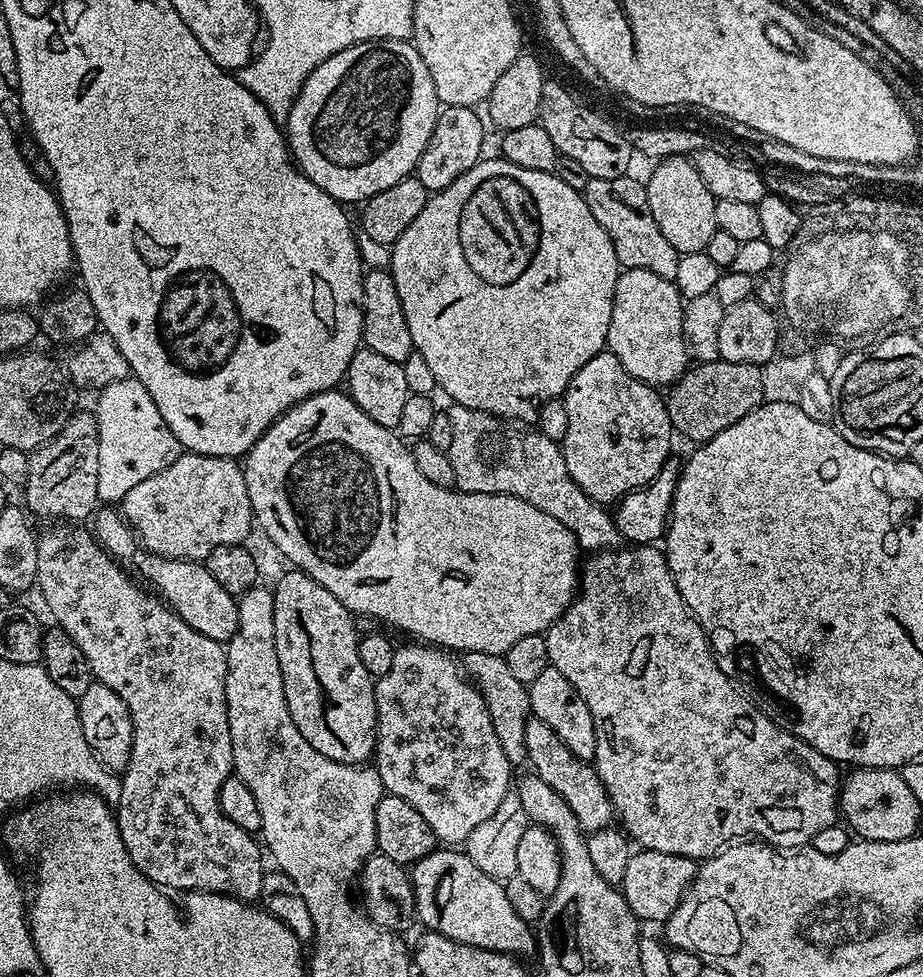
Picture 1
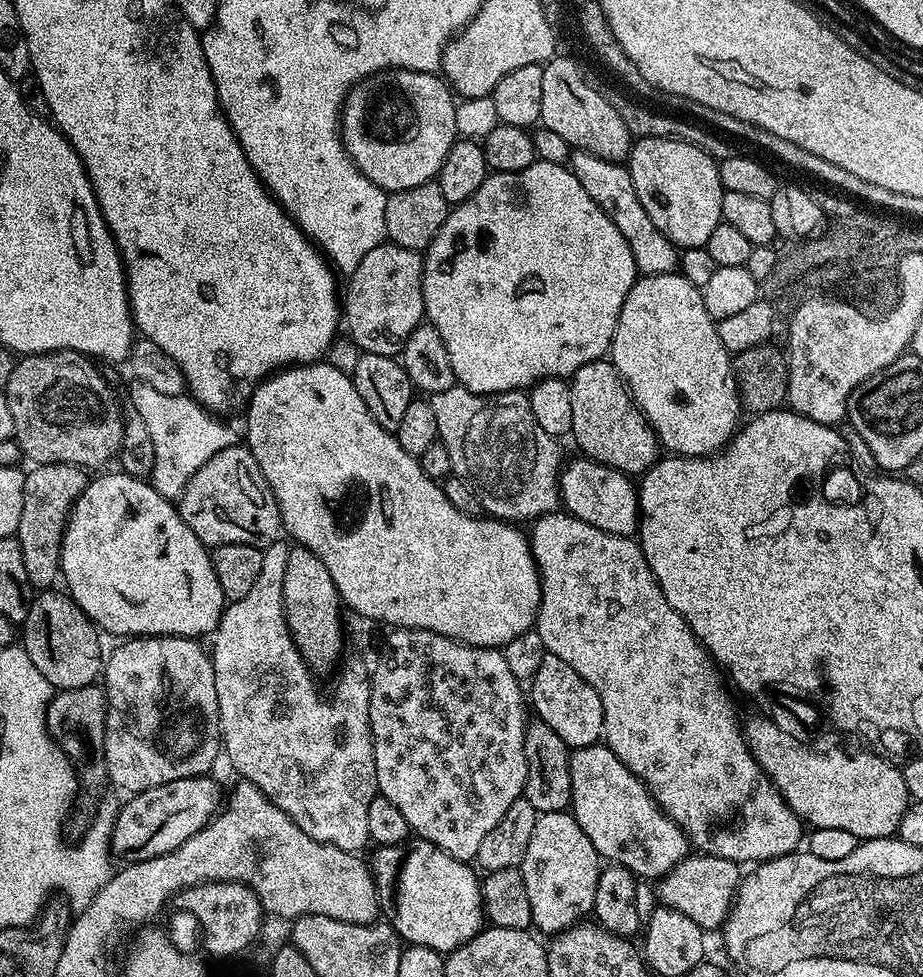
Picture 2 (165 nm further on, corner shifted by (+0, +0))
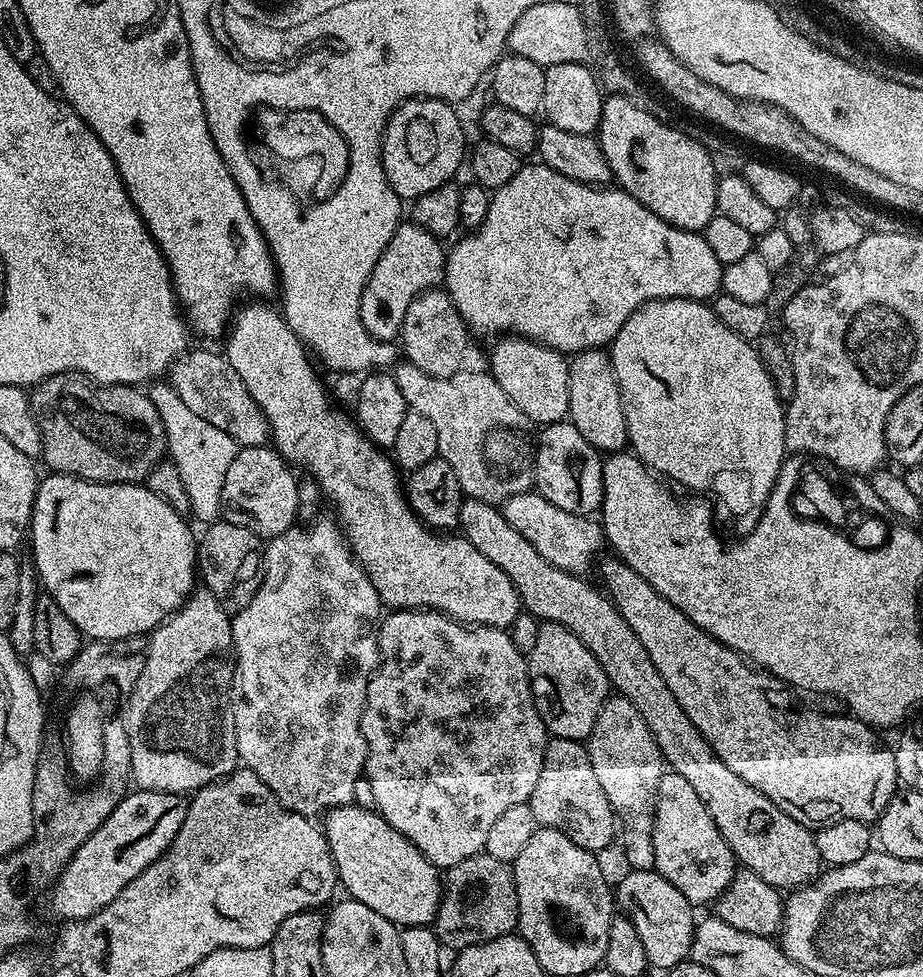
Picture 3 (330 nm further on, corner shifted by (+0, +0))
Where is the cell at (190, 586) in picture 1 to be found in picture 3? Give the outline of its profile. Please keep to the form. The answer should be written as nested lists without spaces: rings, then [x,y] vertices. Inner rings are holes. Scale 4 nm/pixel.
[[[48,474],[36,485],[36,500],[32,504],[32,522],[30,525],[30,544],[32,553],[30,559],[36,566],[36,573],[40,576],[43,591],[62,606],[62,614],[74,622],[81,637],[93,640],[121,640],[131,636],[147,637],[151,632],[172,616],[192,595],[198,584],[198,565],[196,562],[197,537],[192,537],[188,529],[189,521],[179,516],[173,508],[166,506],[158,494],[154,494],[143,483],[139,484],[97,484],[95,480],[78,480],[75,476],[63,474]]]

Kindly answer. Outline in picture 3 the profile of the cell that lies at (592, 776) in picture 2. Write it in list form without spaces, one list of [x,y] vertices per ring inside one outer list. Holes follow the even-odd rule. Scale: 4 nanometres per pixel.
[[[665,771],[656,795],[656,817],[654,818],[655,872],[662,874],[666,882],[678,886],[693,906],[715,905],[730,886],[738,871],[736,855],[730,850],[726,838],[714,826],[710,810],[702,806],[702,798],[682,774]]]

